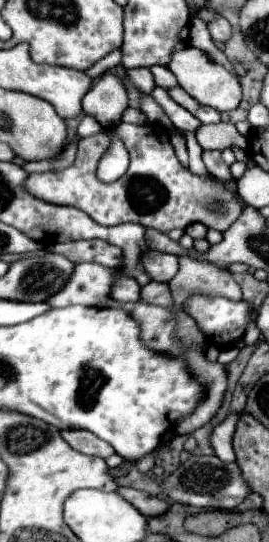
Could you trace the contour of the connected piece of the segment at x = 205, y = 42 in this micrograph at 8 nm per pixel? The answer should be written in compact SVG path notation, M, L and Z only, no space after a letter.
M201 19L191 21L191 41L189 41L189 43L191 43L193 47L197 47L197 49L203 49L205 53L209 53L209 57L211 57L215 63L223 65L223 67L229 69L233 75L237 75L235 69L233 69L233 65L229 63L229 59L215 47L215 43L213 43L209 31L207 31L207 23L205 23L205 21L201 21Z

